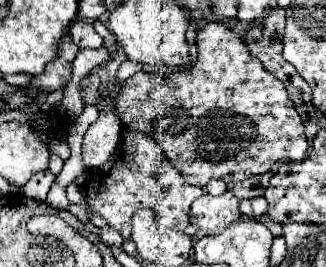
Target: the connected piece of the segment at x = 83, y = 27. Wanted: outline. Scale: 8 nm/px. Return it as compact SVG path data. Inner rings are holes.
M75 20L69 28L69 34L79 48L101 48L103 46L103 38L95 32L93 24L89 22Z

